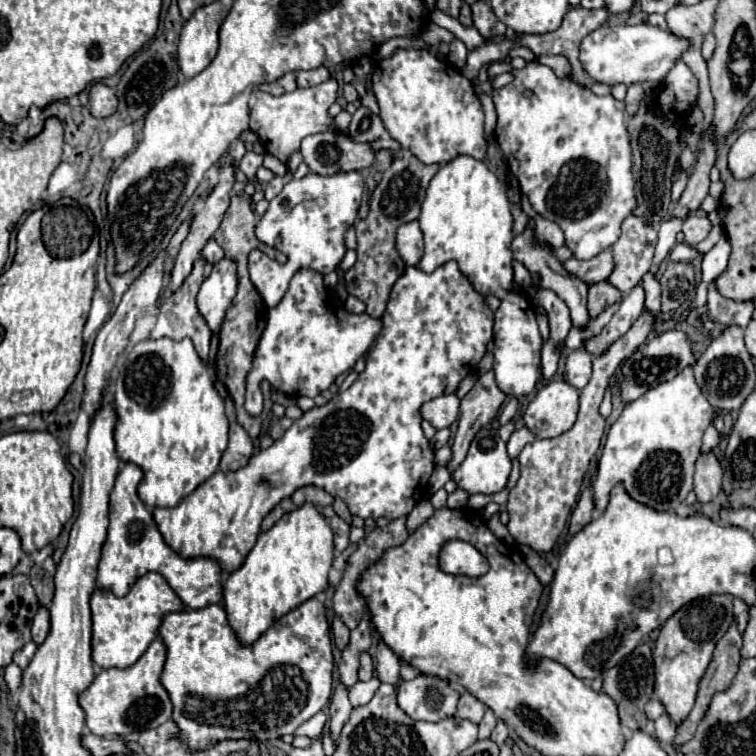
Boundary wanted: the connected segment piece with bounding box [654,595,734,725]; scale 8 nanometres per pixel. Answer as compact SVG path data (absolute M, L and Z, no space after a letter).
M710 595L684 605L662 625L654 647L654 675L656 675L654 693L664 703L674 725L682 723L686 715L690 715L698 683L702 681L702 675L706 673L706 667L710 665L710 659L714 655L714 645L718 643L720 635L726 635L732 623L734 623L732 597Z

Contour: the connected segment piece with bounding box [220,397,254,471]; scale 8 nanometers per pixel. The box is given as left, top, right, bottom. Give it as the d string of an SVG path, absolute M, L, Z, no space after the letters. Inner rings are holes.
M226 397L224 403L226 403L226 417L230 421L230 441L228 441L228 447L222 455L220 469L222 471L236 471L236 469L240 469L248 463L254 447L252 447L252 439L248 437L248 433L236 423L236 413L234 413L232 399Z

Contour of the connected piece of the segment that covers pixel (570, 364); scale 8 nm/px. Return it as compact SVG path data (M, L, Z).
M576 349L566 355L566 379L570 385L574 385L576 389L584 389L590 381L590 375L592 375L592 357L586 351Z

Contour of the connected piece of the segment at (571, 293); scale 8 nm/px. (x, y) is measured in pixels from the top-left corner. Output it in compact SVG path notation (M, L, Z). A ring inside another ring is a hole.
M526 227L524 233L520 233L514 241L512 241L512 253L514 253L514 259L520 261L530 273L538 273L542 280L539 285L540 288L549 288L552 291L556 291L564 303L568 305L570 309L570 317L572 317L572 325L578 327L578 329L584 329L592 319L588 315L588 309L586 309L586 287L584 287L584 281L570 275L564 265L556 259L556 251L552 245L548 243L540 243L536 239L536 233L534 233L534 227Z

